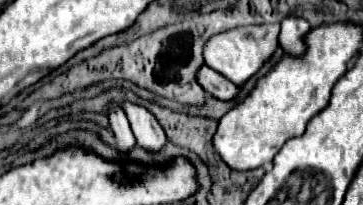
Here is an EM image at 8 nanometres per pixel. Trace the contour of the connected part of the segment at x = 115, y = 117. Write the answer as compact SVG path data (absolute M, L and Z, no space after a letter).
M109 102L107 114L109 114L109 126L113 128L113 132L115 132L117 140L119 140L119 142L117 142L119 150L121 150L123 154L129 152L129 150L133 148L133 144L135 144L135 136L133 136L133 132L131 132L131 126L129 126L129 120L127 120L125 112L123 112L115 102Z

